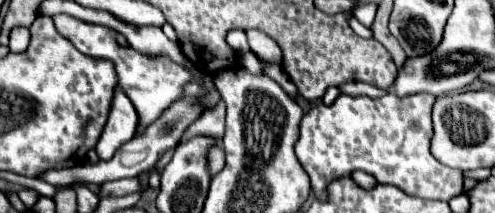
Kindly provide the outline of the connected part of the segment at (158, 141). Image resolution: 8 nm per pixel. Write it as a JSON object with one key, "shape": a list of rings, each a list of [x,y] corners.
{"shape":[[[187,83],[187,99],[177,99],[175,103],[171,103],[171,107],[167,107],[167,111],[163,111],[163,115],[159,115],[159,119],[155,123],[151,123],[149,127],[145,127],[137,137],[133,137],[131,141],[123,143],[119,147],[119,151],[109,159],[109,161],[97,161],[97,163],[85,163],[85,165],[77,165],[77,167],[69,167],[69,169],[55,169],[55,171],[45,171],[41,175],[41,179],[45,179],[47,183],[53,183],[53,185],[61,185],[61,187],[67,187],[67,185],[73,185],[77,181],[85,181],[85,183],[107,183],[107,181],[115,181],[115,179],[121,179],[121,177],[133,177],[133,175],[141,175],[141,173],[147,173],[149,175],[150,187],[157,189],[159,187],[159,179],[161,179],[161,173],[155,169],[157,161],[161,159],[161,155],[169,149],[173,149],[185,129],[197,121],[203,113],[203,107],[199,107],[199,103],[195,103],[195,95],[203,95],[203,91],[207,91],[207,87],[199,87],[197,83]]]}

